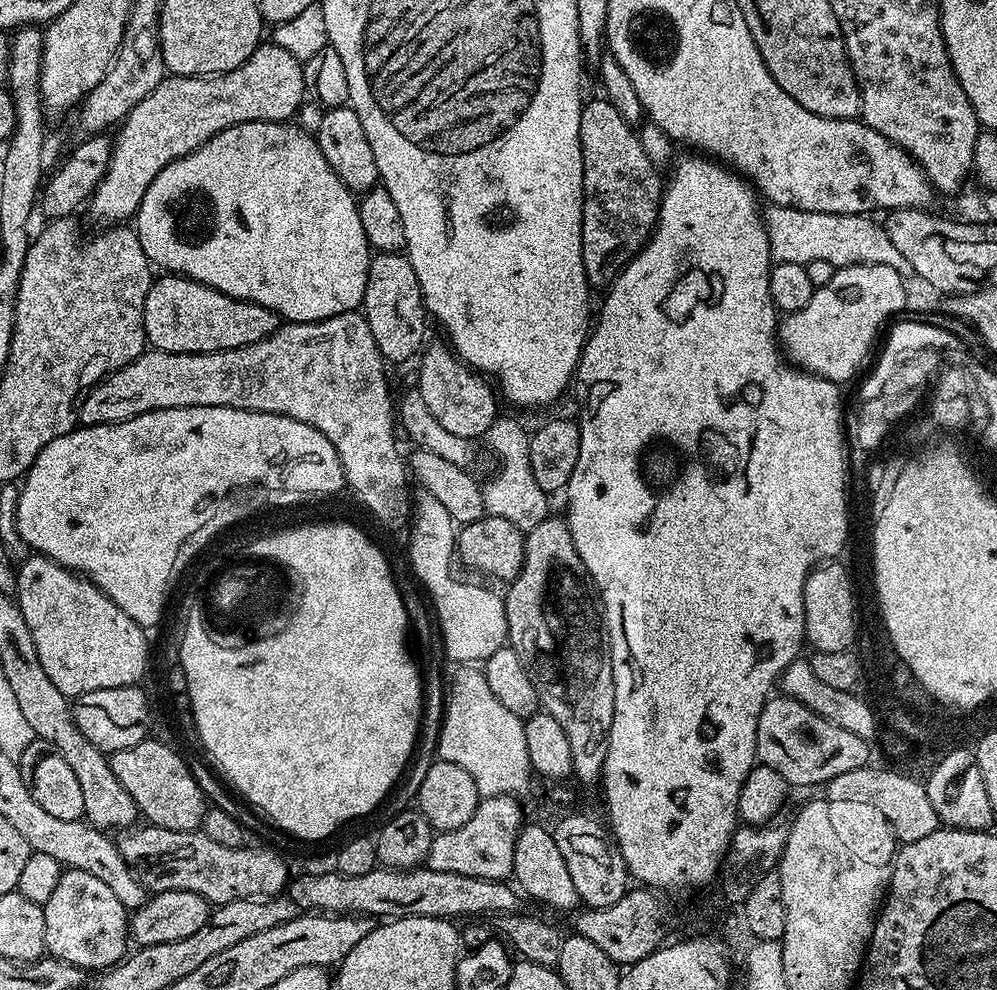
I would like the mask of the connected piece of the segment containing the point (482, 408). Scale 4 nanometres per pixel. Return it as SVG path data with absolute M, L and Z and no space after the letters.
M447 343L431 344L423 349L419 357L418 387L422 399L426 401L430 414L434 414L434 418L438 418L438 423L445 430L450 430L450 434L458 434L458 438L473 442L479 441L479 436L484 436L487 432L489 435L493 431L498 419L497 393L493 385L479 371L469 368Z

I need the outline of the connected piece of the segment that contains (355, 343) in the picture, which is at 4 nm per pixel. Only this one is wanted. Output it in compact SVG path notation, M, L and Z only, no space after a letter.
M357 310L347 312L346 314L334 314L334 318L326 318L318 322L284 322L277 327L275 332L270 333L266 338L258 342L250 342L246 346L238 346L230 350L221 352L203 352L202 354L174 354L173 352L157 352L155 350L146 350L137 360L130 362L124 368L119 368L109 376L104 377L91 392L85 395L80 401L80 410L78 420L81 425L90 424L113 424L119 420L129 420L138 414L153 412L159 408L189 408L190 406L226 406L227 408L241 408L251 412L265 412L266 414L278 414L286 418L294 418L298 422L306 422L314 426L314 430L328 439L330 446L338 454L338 458L344 467L344 479L347 487L352 487L352 492L385 524L388 528L405 527L406 521L410 516L410 488L408 492L407 484L410 482L410 472L406 467L406 460L400 457L400 452L396 449L396 432L398 436L398 424L394 419L394 396L388 393L388 380L384 377L384 367L386 361L381 356L378 346L374 342L374 334L370 334L370 326L366 322L363 311Z

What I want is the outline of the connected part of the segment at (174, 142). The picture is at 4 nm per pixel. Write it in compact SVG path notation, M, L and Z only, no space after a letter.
M262 42L254 50L254 54L246 58L241 68L229 72L217 72L215 76L169 75L153 92L146 94L146 98L142 98L142 102L138 102L138 106L134 106L134 110L130 110L130 114L125 116L119 125L120 133L114 136L112 157L106 174L90 197L93 218L108 220L104 222L131 221L140 208L150 182L154 182L154 178L158 178L158 174L163 168L170 166L170 162L198 150L198 146L214 138L214 134L235 124L255 120L291 121L299 113L300 106L305 103L305 100L303 63L298 58L294 58L290 50L274 42Z

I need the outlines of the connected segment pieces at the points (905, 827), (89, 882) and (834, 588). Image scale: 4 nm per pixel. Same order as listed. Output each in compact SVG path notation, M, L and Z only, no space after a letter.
M888 766L872 767L846 770L846 774L830 778L828 783L823 785L823 795L834 802L866 802L866 806L882 810L882 814L886 814L886 818L895 828L896 839L900 844L918 842L918 838L926 838L926 834L936 831L938 827L936 811L934 806L930 806L927 787L915 775L894 772Z
M70 868L60 873L58 886L54 886L54 894L42 905L46 918L46 952L47 955L73 964L85 970L103 970L123 961L130 945L130 912L118 902L114 890L106 886L106 882L94 878L94 874L86 874L86 870Z
M824 562L812 569L804 583L804 635L809 645L817 652L849 651L858 640L858 611L853 600L856 592L851 584L853 573L847 571L840 562Z

